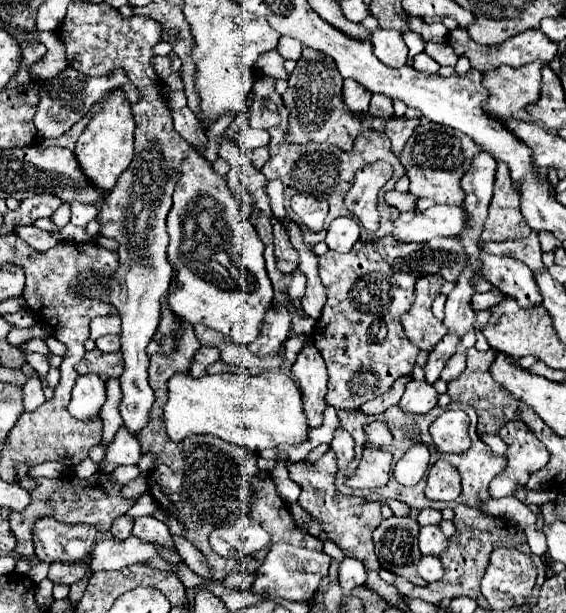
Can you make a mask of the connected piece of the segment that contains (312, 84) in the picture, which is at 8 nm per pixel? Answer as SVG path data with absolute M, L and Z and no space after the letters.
M308 46L302 48L302 56L296 62L296 68L288 76L288 90L282 94L282 102L288 108L288 128L286 142L290 144L310 144L310 142L328 142L342 150L352 150L352 142L360 132L366 130L382 130L392 140L392 152L398 156L420 124L420 120L402 120L402 118L374 118L368 112L352 112L342 102L342 76L332 60L312 60L312 52Z

